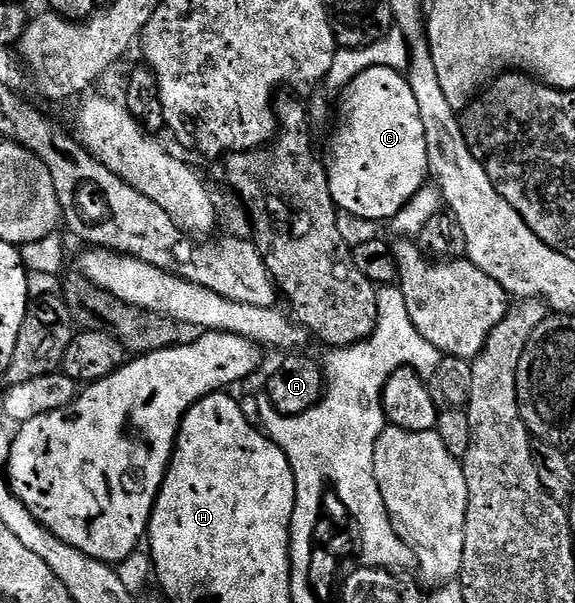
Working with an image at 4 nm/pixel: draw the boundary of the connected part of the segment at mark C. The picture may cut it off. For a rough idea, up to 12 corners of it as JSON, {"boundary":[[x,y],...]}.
{"boundary":[[399,69],[339,94],[337,210],[391,222],[429,180],[422,111]]}

